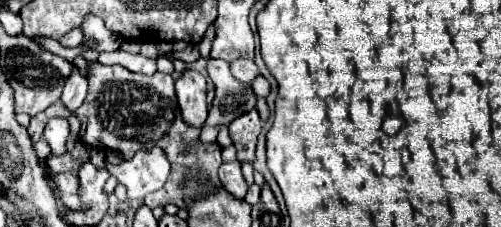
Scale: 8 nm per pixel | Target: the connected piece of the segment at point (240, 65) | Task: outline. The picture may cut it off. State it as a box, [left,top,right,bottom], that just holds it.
[230,59,260,83]

